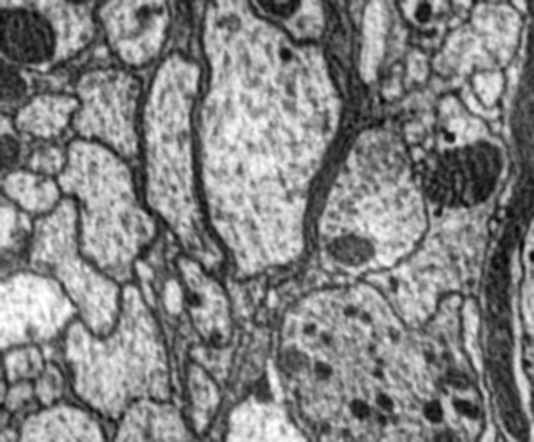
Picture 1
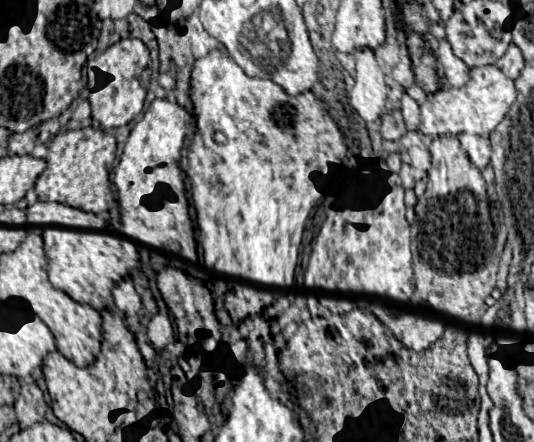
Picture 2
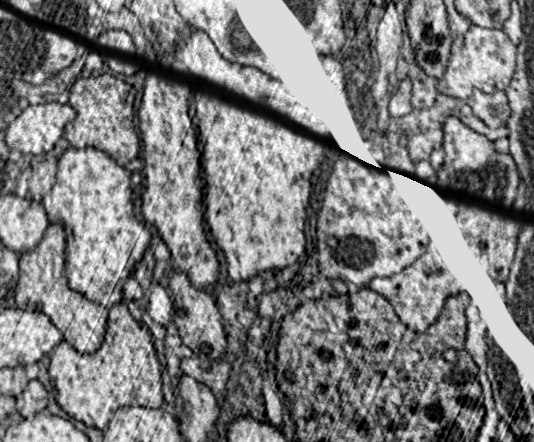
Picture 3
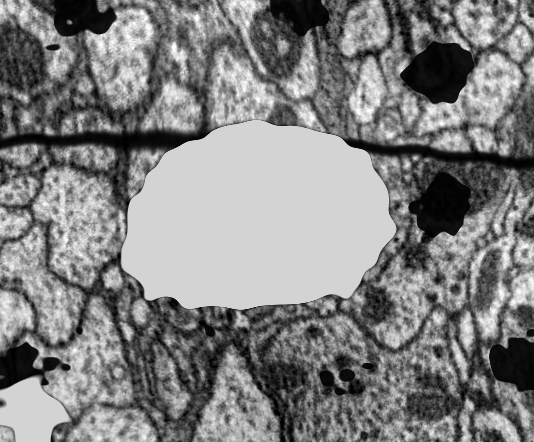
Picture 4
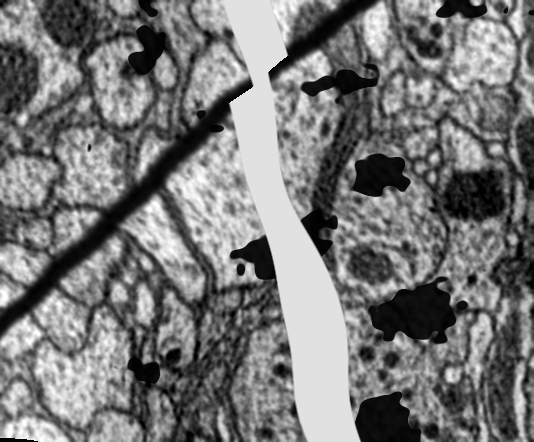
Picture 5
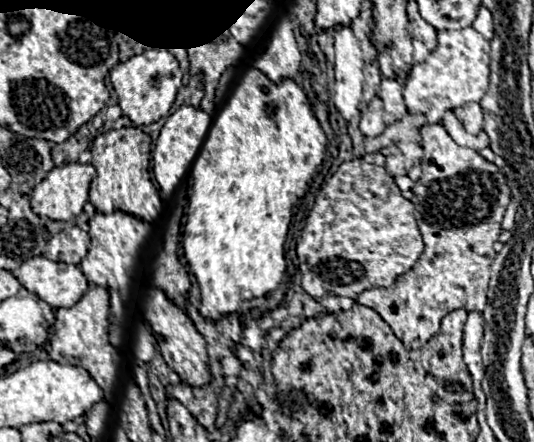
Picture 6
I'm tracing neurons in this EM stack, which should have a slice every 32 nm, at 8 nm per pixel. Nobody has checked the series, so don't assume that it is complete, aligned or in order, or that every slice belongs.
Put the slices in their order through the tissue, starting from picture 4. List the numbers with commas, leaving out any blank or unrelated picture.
4, 2, 6, 1, 3, 5

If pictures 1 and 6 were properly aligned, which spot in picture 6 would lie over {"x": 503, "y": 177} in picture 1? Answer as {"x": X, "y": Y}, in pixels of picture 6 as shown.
{"x": 502, "y": 201}

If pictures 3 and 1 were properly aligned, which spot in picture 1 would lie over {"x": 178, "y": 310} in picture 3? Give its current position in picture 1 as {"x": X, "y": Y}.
{"x": 190, "y": 298}

